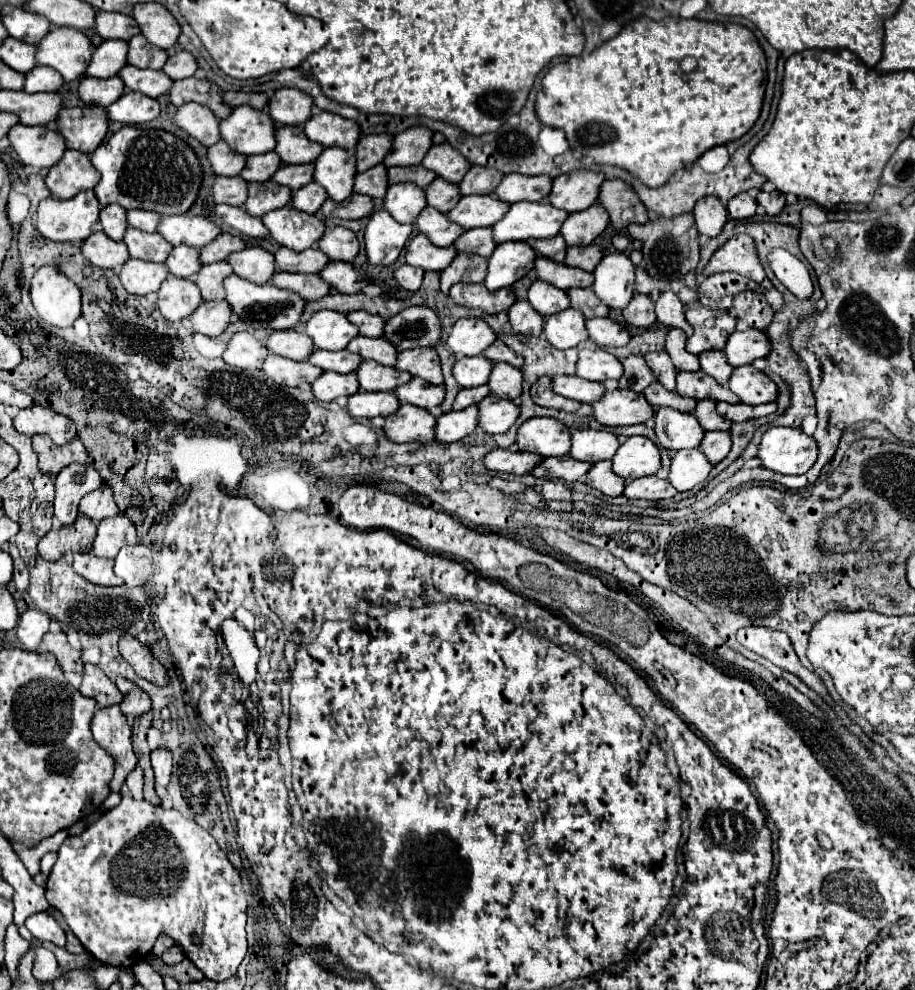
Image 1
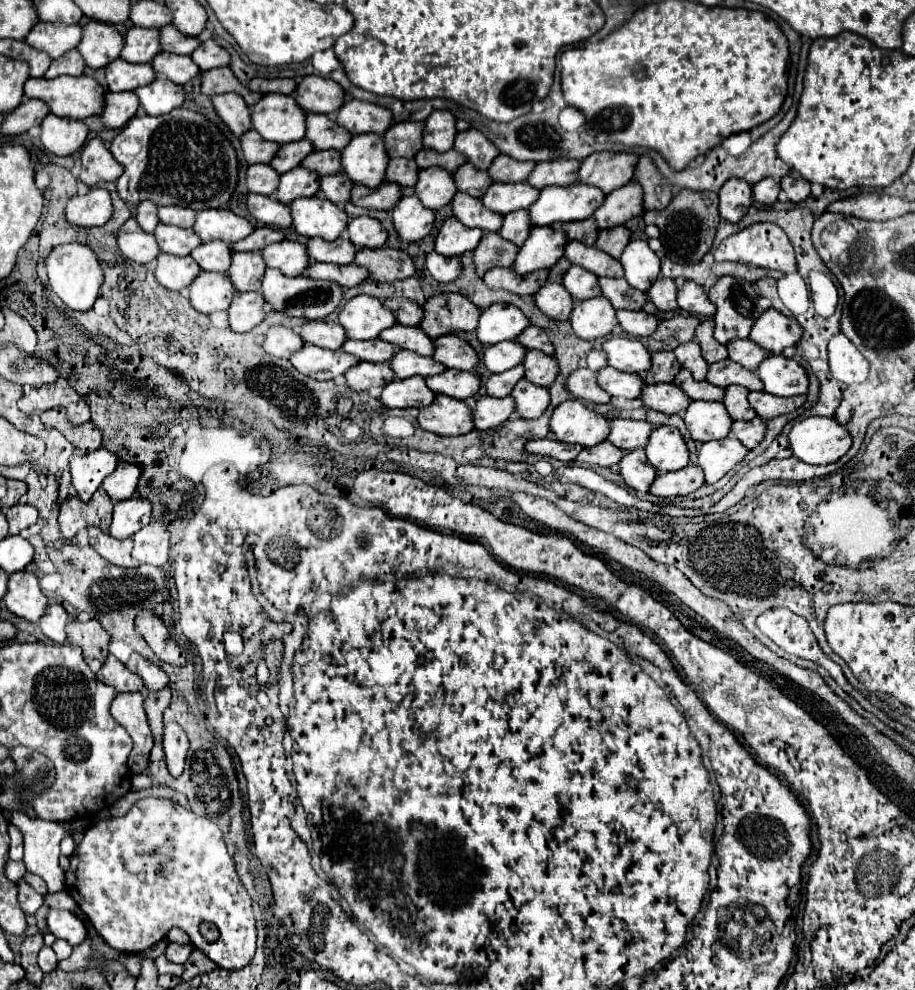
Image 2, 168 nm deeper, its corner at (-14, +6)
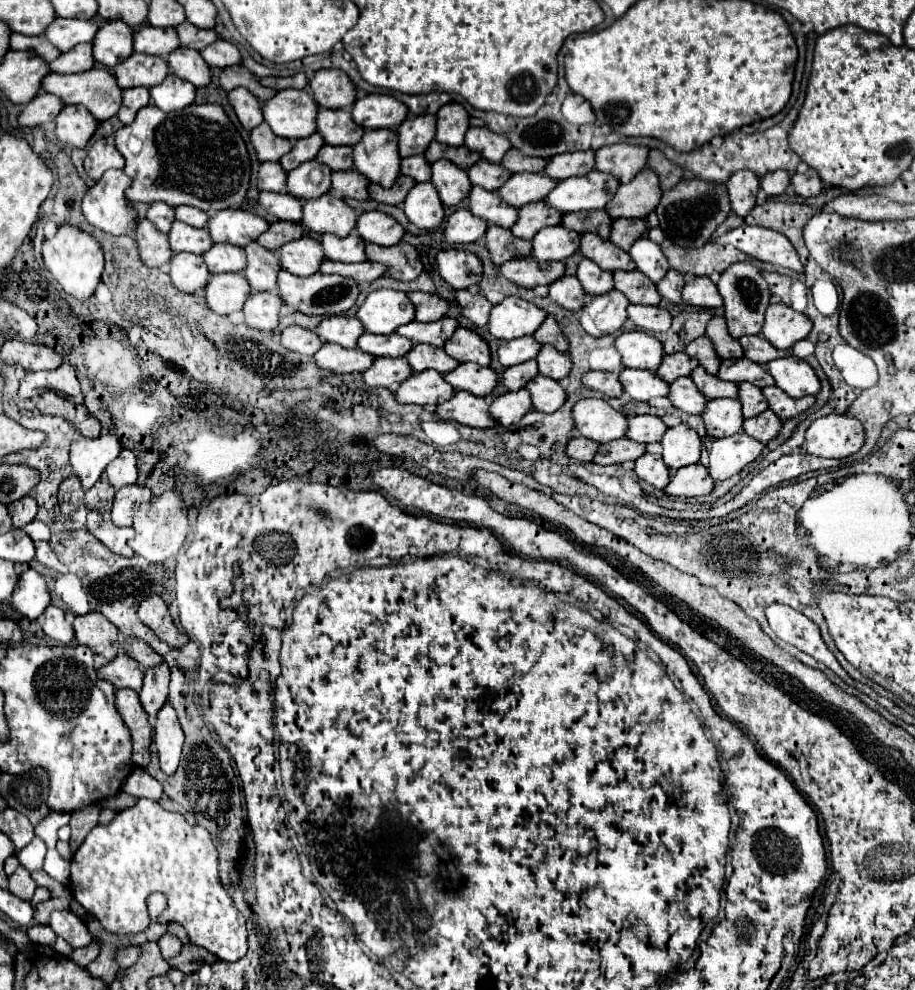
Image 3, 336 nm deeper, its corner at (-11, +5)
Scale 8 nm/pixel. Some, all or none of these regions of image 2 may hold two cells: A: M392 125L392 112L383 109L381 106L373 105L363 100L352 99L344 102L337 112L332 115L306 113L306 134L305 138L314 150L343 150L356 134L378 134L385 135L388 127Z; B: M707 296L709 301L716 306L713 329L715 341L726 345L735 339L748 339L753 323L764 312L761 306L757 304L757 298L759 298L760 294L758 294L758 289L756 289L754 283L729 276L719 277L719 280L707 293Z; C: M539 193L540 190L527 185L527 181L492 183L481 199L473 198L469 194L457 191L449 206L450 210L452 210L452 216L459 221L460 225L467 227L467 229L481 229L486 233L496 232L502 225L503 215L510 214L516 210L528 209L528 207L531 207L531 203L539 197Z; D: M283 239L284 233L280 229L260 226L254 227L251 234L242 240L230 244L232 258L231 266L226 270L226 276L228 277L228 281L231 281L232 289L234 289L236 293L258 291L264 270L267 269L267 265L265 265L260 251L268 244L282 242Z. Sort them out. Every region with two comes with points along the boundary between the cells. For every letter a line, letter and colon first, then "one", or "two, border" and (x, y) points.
A: two, border (333, 114), (334, 121), (351, 135)
B: one
C: two, border (480, 199), (480, 202), (486, 209), (502, 215)
D: two, border (259, 252), (243, 250), (232, 253)

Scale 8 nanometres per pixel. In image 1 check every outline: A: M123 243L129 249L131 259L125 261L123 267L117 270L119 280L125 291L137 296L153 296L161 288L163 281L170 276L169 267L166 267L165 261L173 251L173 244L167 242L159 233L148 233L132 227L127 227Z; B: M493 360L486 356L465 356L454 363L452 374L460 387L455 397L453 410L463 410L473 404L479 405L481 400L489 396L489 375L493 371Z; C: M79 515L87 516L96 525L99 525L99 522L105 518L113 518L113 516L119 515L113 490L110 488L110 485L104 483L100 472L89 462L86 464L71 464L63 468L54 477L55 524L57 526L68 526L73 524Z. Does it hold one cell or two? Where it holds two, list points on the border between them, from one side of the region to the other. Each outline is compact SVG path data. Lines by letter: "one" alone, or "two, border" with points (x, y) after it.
A: two, border (131, 259), (138, 258), (164, 263)
B: two, border (487, 384), (483, 383), (473, 387), (460, 388)
C: two, border (103, 483), (89, 491), (79, 501), (77, 511), (80, 514)

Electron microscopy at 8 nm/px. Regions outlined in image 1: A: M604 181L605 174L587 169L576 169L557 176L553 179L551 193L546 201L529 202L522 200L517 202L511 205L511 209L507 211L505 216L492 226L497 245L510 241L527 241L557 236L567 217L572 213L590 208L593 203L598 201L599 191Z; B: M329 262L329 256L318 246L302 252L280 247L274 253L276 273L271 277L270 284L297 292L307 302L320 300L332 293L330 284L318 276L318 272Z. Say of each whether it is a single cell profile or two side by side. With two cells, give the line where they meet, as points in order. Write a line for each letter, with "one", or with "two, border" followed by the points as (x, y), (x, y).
A: two, border (546, 200), (559, 208), (563, 208), (569, 215)
B: two, border (276, 272), (297, 272), (317, 273)

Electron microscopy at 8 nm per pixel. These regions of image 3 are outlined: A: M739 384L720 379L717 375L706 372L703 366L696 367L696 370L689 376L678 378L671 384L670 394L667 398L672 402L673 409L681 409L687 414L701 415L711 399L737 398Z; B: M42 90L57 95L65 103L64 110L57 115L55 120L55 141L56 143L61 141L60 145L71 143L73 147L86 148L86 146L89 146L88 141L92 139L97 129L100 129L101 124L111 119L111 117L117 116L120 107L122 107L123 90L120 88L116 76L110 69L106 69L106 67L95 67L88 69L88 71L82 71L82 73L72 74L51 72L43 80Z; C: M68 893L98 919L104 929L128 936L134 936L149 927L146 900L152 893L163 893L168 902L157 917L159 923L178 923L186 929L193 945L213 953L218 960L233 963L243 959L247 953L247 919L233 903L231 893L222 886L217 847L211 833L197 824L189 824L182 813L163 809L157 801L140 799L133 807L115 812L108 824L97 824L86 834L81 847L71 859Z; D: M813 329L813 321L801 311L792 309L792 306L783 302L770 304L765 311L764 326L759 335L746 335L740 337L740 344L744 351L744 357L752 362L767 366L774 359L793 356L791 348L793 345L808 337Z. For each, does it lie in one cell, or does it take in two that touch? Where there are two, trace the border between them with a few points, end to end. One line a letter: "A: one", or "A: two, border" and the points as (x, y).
A: two, border (688, 376), (698, 388), (709, 399)
B: two, border (65, 106), (80, 103), (101, 123)
C: one
D: two, border (760, 335), (765, 336), (777, 348), (790, 348)

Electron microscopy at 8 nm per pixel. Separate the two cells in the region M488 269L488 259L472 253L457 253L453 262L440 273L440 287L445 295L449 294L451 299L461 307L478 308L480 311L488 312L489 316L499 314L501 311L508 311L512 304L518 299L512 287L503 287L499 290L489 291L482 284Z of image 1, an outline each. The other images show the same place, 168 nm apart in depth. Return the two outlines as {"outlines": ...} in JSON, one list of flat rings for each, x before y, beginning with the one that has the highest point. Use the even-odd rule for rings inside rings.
{"outlines":[[[457,253,453,262,440,273,440,287,447,295,458,283,483,283,488,269,488,259,472,253]],[[458,283,450,288,451,299,461,307,478,308,489,316,508,311,518,299,512,287,489,291,482,283]]]}

